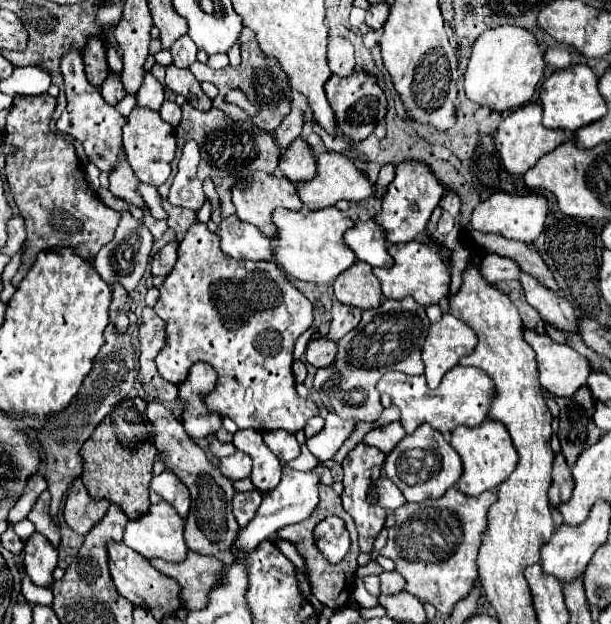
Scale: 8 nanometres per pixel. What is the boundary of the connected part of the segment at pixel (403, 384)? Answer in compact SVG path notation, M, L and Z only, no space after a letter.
M453 367L441 381L437 389L429 389L425 383L425 377L411 377L399 371L389 371L383 375L383 379L377 383L379 393L387 393L401 409L401 425L405 427L407 435L411 435L421 423L429 423L433 429L441 433L451 433L455 427L465 425L465 427L475 427L481 425L487 419L491 401L495 399L495 383L491 377L479 369L471 367Z

